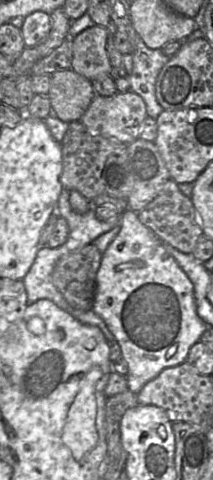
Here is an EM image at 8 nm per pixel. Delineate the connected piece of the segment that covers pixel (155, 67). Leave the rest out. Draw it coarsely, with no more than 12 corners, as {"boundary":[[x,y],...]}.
{"boundary":[[136,32],[130,91],[146,104],[147,115],[164,108],[156,98],[156,81],[170,60],[150,49]]}

